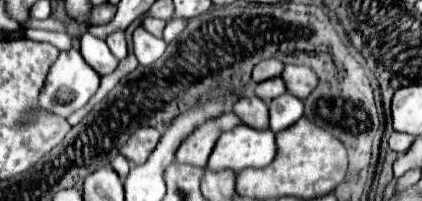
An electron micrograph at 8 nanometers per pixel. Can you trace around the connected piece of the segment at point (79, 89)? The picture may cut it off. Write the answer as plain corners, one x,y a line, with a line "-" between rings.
76,49
64,51
64,53
60,53
60,57
56,59
56,63
52,65
52,69
48,73
46,85
44,85
44,89
40,91
40,97
38,97
38,109
66,119
76,109
80,109
88,103
88,99
96,93
98,85
100,85
100,75
84,63
80,51
76,51

